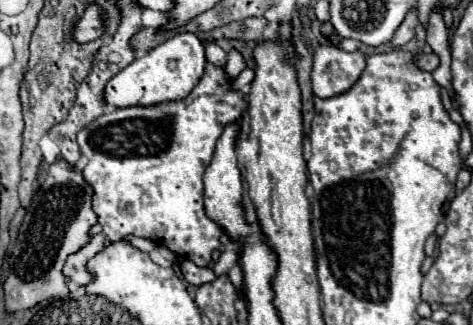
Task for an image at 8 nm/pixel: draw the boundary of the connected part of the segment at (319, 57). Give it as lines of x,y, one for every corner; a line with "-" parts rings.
318,46
312,52
312,92
318,98
332,98
348,92
362,70
366,58
350,58
348,52
334,46

